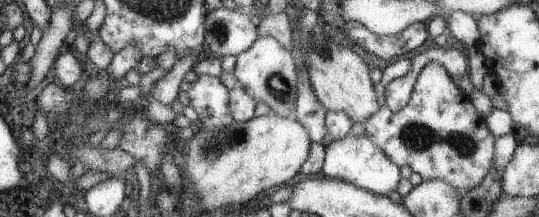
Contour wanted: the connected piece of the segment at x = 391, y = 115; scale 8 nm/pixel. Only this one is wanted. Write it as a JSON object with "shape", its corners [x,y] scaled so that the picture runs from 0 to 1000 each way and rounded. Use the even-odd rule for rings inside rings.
{"shape":[[[737,272],[709,327],[709,359],[696,396],[705,507],[675,562],[677,608],[735,765],[759,765],[764,793],[790,829],[829,839],[850,876],[857,917],[911,793],[922,636],[905,599],[900,544],[883,516],[865,424],[842,387],[844,364],[829,309],[809,281],[787,300],[750,498],[724,507],[716,479],[716,396],[731,364],[753,350],[763,313],[761,272]]]}

